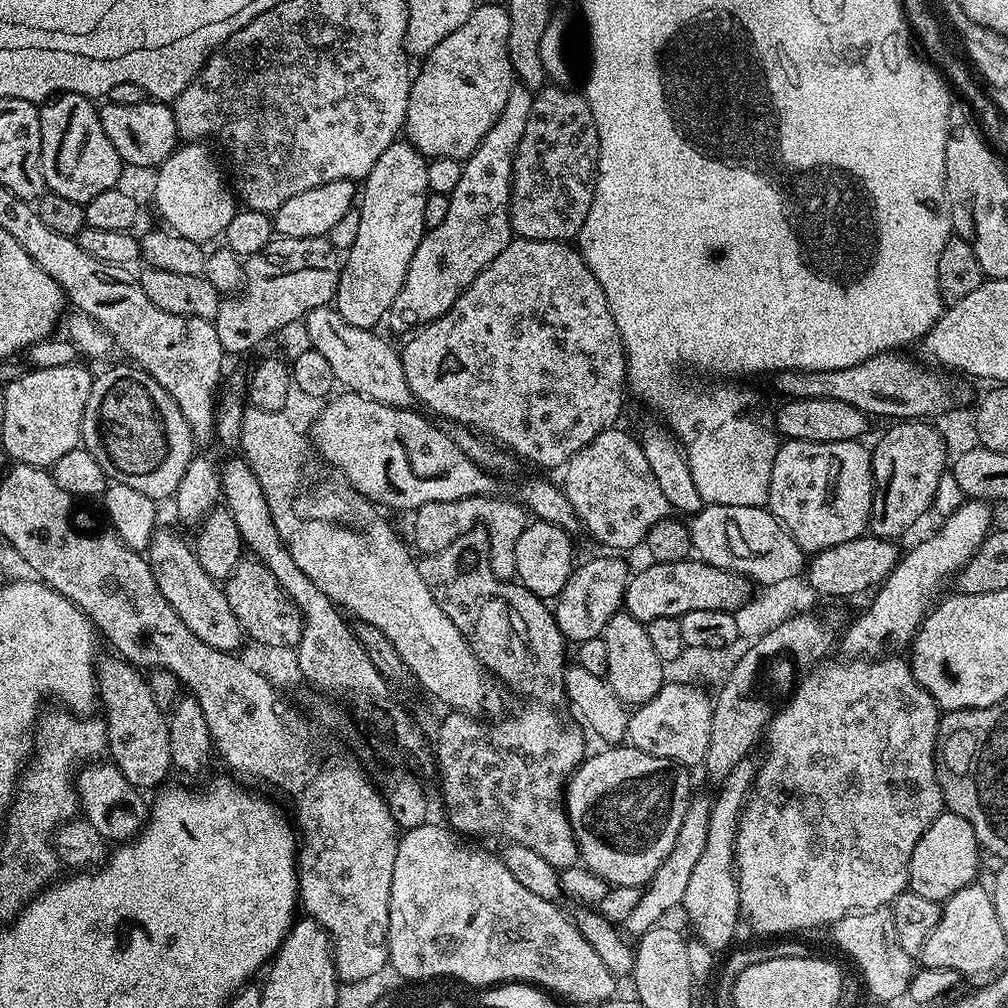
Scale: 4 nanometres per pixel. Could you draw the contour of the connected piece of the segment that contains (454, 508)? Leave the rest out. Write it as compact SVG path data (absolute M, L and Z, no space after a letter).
M495 495L491 496L471 496L470 498L458 498L454 502L426 502L426 506L418 506L414 509L412 520L412 536L416 539L414 548L417 553L431 554L446 550L454 538L464 536L468 531L477 526L483 526L488 532L488 541L490 542L490 566L499 580L511 581L516 574L518 561L514 558L514 550L518 547L518 537L521 536L522 530L530 522L530 516L527 511L515 499L496 500Z

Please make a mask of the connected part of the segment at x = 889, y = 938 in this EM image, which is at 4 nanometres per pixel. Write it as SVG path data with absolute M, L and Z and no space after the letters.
M887 907L874 908L862 912L854 912L844 916L831 925L832 940L860 967L859 975L863 983L868 983L868 992L880 1000L895 1002L905 995L914 984L912 964L914 958L898 946L898 938L894 934L894 922L891 911Z

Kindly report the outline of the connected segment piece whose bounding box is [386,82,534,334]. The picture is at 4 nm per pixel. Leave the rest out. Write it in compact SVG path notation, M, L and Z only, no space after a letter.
M513 83L510 98L506 98L506 106L502 106L502 114L498 114L498 122L486 130L486 138L482 138L478 150L474 150L474 154L463 161L462 178L446 200L448 209L433 228L431 225L425 231L418 250L414 250L414 258L410 258L410 266L406 270L406 282L402 282L402 290L398 290L392 310L386 317L386 324L394 331L408 334L432 320L442 318L442 314L446 314L446 310L450 310L450 306L454 306L456 299L468 289L470 282L478 278L480 271L494 262L494 258L498 258L498 254L502 254L502 250L506 250L508 243L513 240L512 219L508 213L508 205L512 202L512 167L522 134L526 134L533 95L533 89L525 84Z

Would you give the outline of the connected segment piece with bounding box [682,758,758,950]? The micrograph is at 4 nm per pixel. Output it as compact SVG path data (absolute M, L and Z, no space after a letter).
M749 758L738 762L730 774L726 774L724 780L719 781L718 788L720 793L717 794L716 800L711 801L712 809L710 810L710 826L706 830L706 846L702 854L698 857L698 866L690 870L690 883L686 886L686 894L682 905L682 912L688 915L688 920L692 923L695 939L700 940L708 948L719 950L727 949L732 939L736 936L736 923L741 923L740 914L740 887L736 881L736 828L740 824L740 812L744 809L744 804L750 799L752 785L754 783L754 773L757 771L758 764L755 759Z

